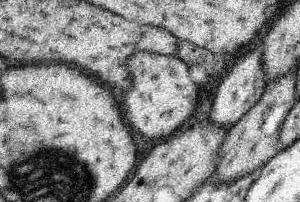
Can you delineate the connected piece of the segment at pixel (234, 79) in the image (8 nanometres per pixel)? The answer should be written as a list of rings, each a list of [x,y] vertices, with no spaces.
[[[252,52],[241,57],[237,58],[231,70],[222,76],[211,107],[211,124],[223,128],[226,132],[246,116],[247,112],[258,104],[260,97],[266,92],[266,72],[264,72],[262,54]]]

